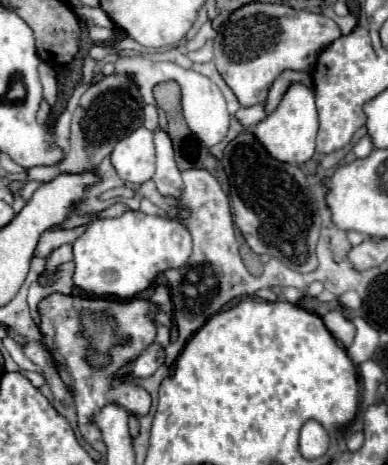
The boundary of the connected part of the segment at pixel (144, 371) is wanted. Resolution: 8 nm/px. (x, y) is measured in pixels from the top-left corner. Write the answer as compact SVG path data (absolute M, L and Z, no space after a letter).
M152 343L134 363L132 375L134 377L150 377L162 363L164 363L164 349L160 345Z

